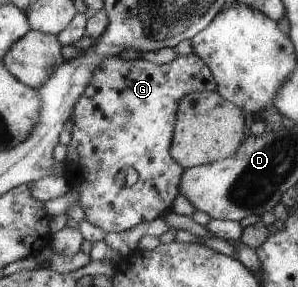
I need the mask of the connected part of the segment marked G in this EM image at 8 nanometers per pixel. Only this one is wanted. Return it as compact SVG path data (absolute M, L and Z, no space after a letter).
M194 53L176 57L164 65L142 59L124 61L118 56L107 58L76 103L69 122L73 130L64 161L67 164L65 179L77 192L78 204L86 211L86 221L106 234L124 233L172 212L186 171L171 153L180 101L186 93L203 90L216 92L216 89L218 85L210 67Z

